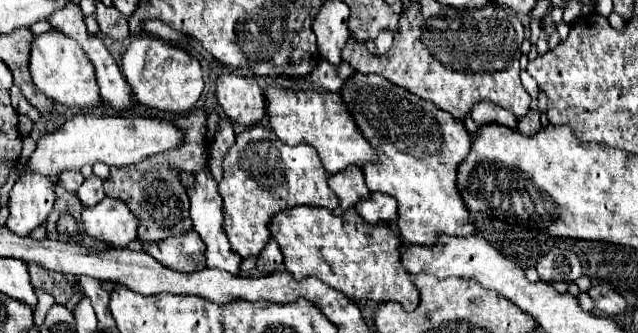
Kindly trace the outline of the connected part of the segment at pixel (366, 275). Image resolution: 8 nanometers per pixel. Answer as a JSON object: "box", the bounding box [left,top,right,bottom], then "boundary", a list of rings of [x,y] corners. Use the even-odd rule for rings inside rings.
{"box":[270,207,420,311],"boundary":[[[294,207],[272,219],[270,233],[282,249],[286,269],[296,279],[318,277],[352,301],[396,301],[406,311],[414,311],[420,303],[410,273],[402,269],[400,233],[386,223],[366,223],[354,207],[340,215],[322,207]]]}

